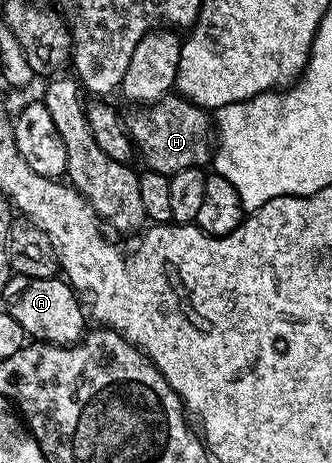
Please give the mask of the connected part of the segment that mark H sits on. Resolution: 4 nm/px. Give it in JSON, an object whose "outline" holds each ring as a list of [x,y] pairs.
{"outline":[[[170,93],[159,100],[158,103],[150,103],[140,109],[133,109],[127,115],[127,130],[133,138],[133,146],[139,159],[145,162],[144,166],[151,171],[158,171],[170,176],[179,173],[183,169],[192,167],[204,168],[211,159],[211,115],[206,108],[192,103],[190,99],[184,99],[181,95]]]}

